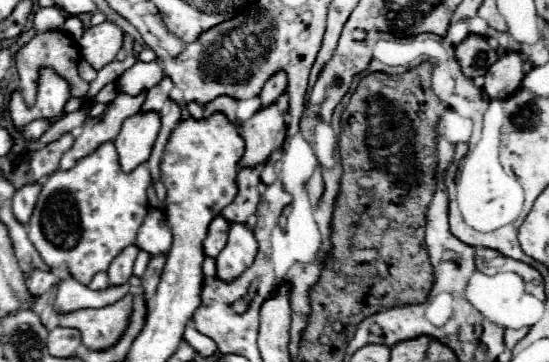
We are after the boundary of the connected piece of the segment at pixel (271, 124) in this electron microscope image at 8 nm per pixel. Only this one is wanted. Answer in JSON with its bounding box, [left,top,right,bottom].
[238,104,286,168]

